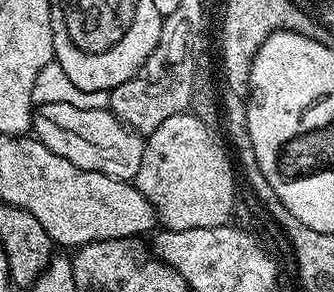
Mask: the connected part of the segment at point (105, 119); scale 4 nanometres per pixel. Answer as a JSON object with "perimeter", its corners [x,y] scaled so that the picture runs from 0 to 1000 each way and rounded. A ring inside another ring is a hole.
{"perimeter":[[[162,336],[147,356],[123,356],[99,380],[93,449],[108,476],[126,483],[150,514],[162,514],[162,527],[198,541],[198,555],[222,555],[222,568],[246,582],[269,582],[293,596],[317,596],[329,610],[395,623],[404,620],[413,582],[425,568],[434,469],[377,435],[320,366],[237,370],[210,363],[186,336]]]}

